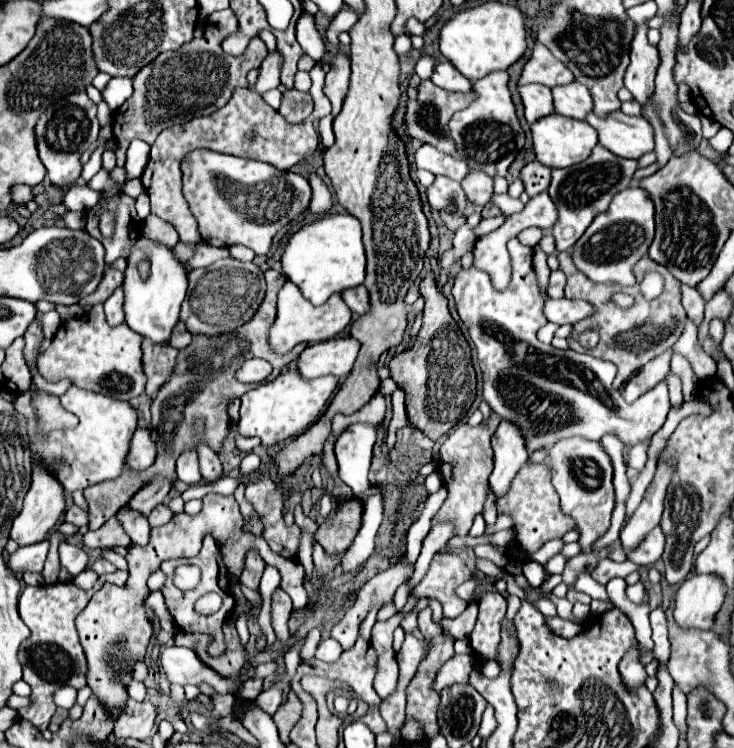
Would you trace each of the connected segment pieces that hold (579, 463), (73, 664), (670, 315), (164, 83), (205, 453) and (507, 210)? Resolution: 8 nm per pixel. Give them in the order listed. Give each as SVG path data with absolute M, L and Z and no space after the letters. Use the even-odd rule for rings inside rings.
M582 437L560 439L548 457L548 465L552 467L552 485L560 495L562 511L576 519L576 527L580 529L582 551L588 553L590 545L602 537L610 527L610 515L614 509L614 485L612 485L612 461L608 453L602 449L600 441L588 441Z
M118 569L111 574L99 577L90 591L84 591L76 587L74 583L54 583L54 585L26 585L26 589L20 595L20 617L30 629L30 637L20 645L18 659L22 663L24 675L22 679L30 685L30 707L18 709L18 715L32 725L36 725L40 731L46 731L50 717L56 711L54 705L54 691L62 685L72 685L76 689L86 685L86 657L82 651L82 645L78 641L78 633L74 627L76 615L88 605L94 591L100 589L106 581L122 586L128 578L128 572Z
M558 253L558 261L560 261L560 269L566 273L568 277L568 285L566 285L566 297L568 299L584 299L592 305L598 307L598 311L576 323L574 325L574 335L568 339L570 341L570 347L574 351L584 351L592 357L598 357L602 361L610 361L618 367L618 373L616 373L616 379L614 379L614 389L620 389L642 365L646 365L648 361L652 361L654 357L658 357L660 353L664 353L668 347L672 347L676 343L676 339L680 337L682 329L684 329L684 319L686 319L686 311L680 303L682 299L682 293L680 293L680 281L672 277L672 273L668 273L668 269L664 269L664 265L652 261L650 257L642 257L634 269L636 273L636 279L642 279L642 275L650 269L658 271L664 275L666 279L666 289L664 293L654 299L654 301L644 301L638 291L632 291L632 287L622 287L622 285L612 285L612 283L592 283L588 281L588 277L584 277L584 273L580 273L572 261L572 257L568 253ZM616 293L630 293L634 295L634 305L628 307L628 309L622 309L622 307L616 307L614 301L612 301L612 295ZM586 329L598 329L598 335L600 335L600 341L594 349L586 349L578 343L578 335Z
M222 9L212 13L216 23L208 23L204 37L194 39L182 45L176 51L160 53L152 63L148 63L136 77L134 77L134 95L114 111L114 137L118 141L116 159L118 165L124 165L126 151L132 139L142 139L148 145L156 141L162 129L172 125L188 123L192 117L210 115L216 109L224 107L236 87L248 87L246 75L250 69L258 69L268 49L260 37L250 39L246 51L240 57L232 57L222 51L222 41L236 33L238 21L232 9Z
M198 439L198 457L200 457L200 473L204 483L212 485L218 479L222 479L222 463L218 455L202 439Z
M494 195L492 203L498 205L504 215L512 215L512 213L518 213L524 209L524 203L520 199L512 199L510 195Z

